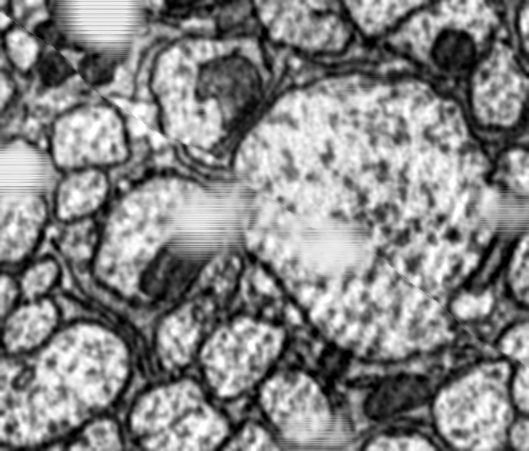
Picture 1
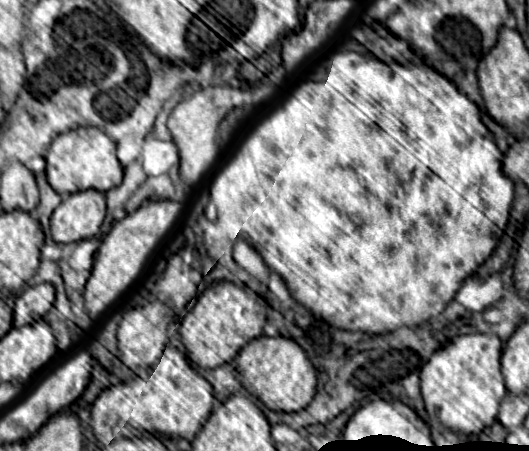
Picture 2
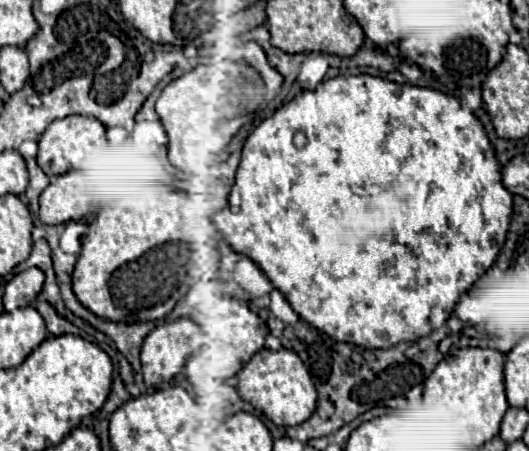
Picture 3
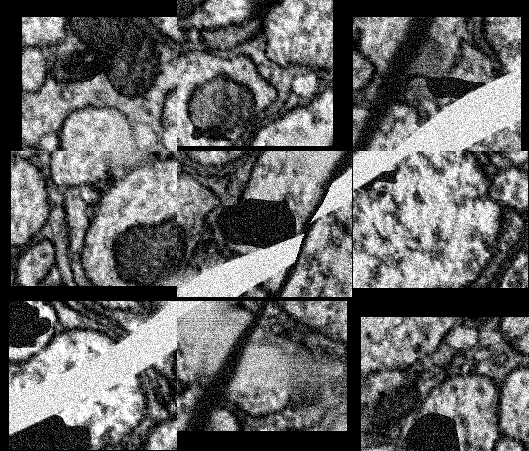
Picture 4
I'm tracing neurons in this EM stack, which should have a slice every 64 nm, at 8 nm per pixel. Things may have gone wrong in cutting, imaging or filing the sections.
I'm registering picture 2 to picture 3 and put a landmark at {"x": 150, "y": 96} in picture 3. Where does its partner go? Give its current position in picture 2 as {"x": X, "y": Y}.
{"x": 160, "y": 115}

